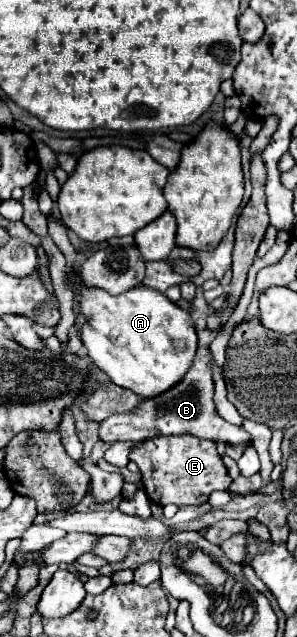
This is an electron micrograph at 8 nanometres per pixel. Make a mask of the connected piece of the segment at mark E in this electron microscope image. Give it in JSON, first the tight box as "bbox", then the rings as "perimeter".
{"bbox":[130,435,232,507],"perimeter":[[[194,435],[152,437],[130,453],[130,461],[134,461],[142,473],[146,495],[152,503],[158,503],[160,507],[170,503],[174,503],[176,507],[204,505],[208,503],[212,491],[228,489],[232,483],[214,441],[198,439]]]}

